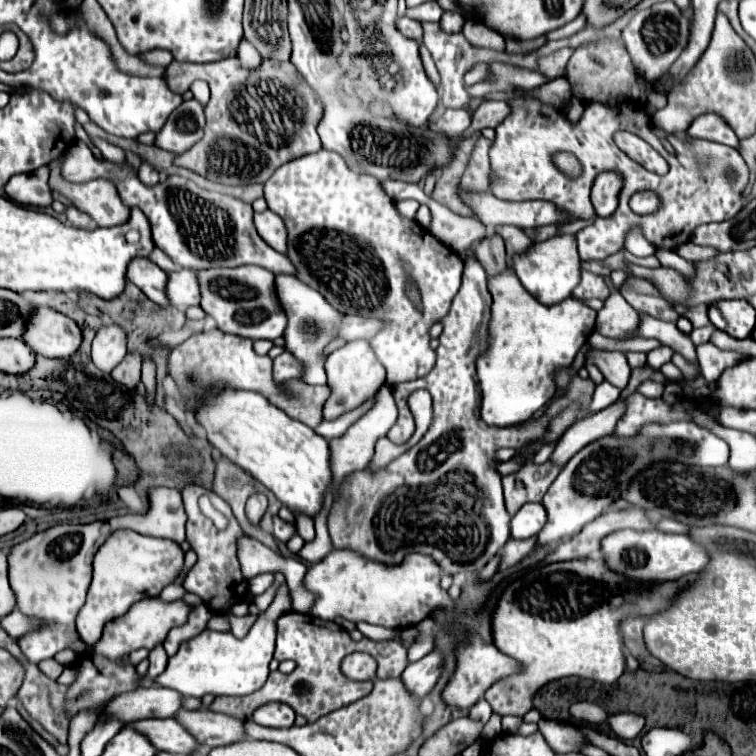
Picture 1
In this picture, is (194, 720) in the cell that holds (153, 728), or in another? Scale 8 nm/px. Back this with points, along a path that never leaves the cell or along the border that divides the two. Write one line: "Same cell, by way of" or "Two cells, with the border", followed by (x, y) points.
Two cells, with the border (176, 717), (197, 738), (197, 742), (200, 743), (200, 749)

